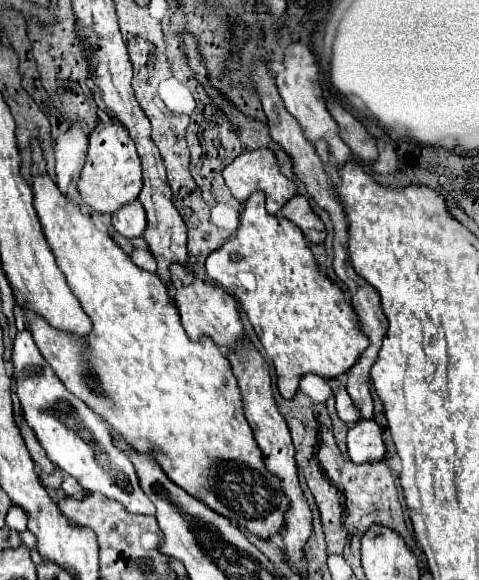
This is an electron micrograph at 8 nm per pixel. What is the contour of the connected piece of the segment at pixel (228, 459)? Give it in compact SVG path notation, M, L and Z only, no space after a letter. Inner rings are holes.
M32 141L34 165L32 165L32 191L34 209L42 223L42 231L48 239L56 263L66 277L68 287L78 297L82 309L92 319L92 333L86 341L80 341L68 333L52 329L38 315L24 311L28 319L30 333L40 347L44 359L52 365L56 375L62 379L68 391L80 397L92 411L104 417L126 441L130 441L138 451L148 451L154 447L154 457L162 465L164 473L180 485L192 497L204 501L216 513L238 523L238 527L248 529L260 539L270 539L284 529L284 515L288 511L288 497L280 491L280 479L264 467L262 451L252 435L252 429L244 417L242 397L232 375L230 363L208 339L192 343L188 339L176 303L168 297L168 289L158 275L138 269L130 257L112 241L106 231L100 231L90 217L86 217L80 207L70 203L56 183L46 173L46 163L42 159L42 149ZM86 371L96 373L98 385L106 397L96 395L86 383Z

